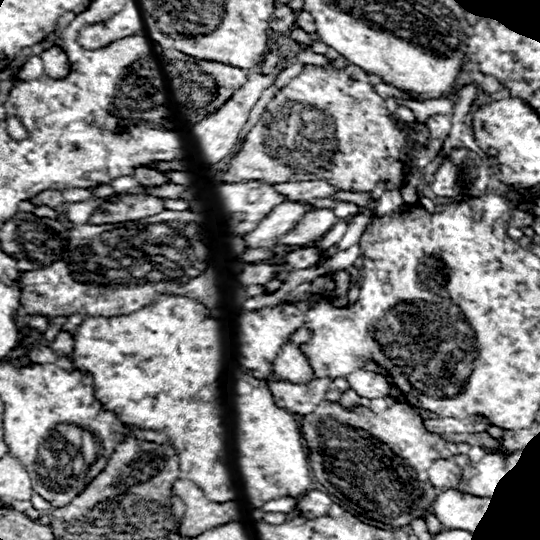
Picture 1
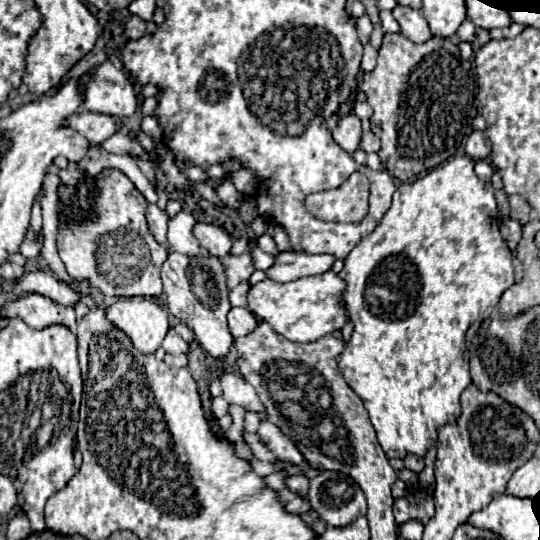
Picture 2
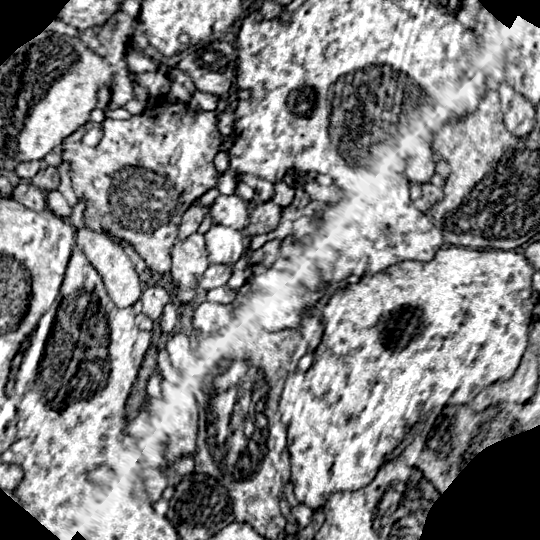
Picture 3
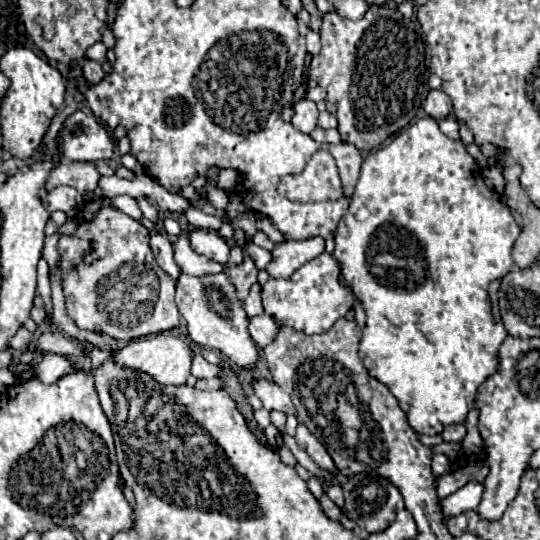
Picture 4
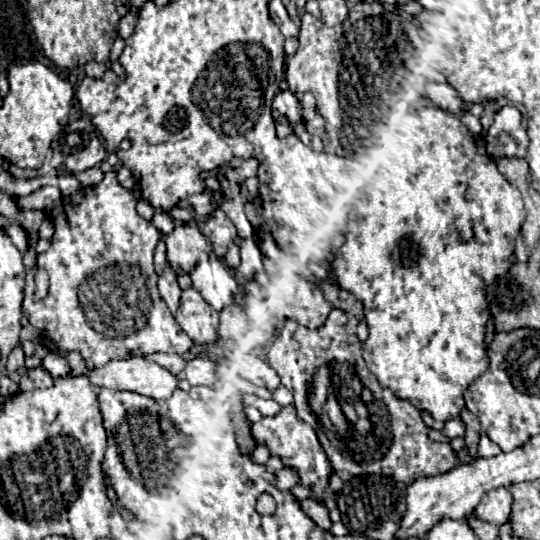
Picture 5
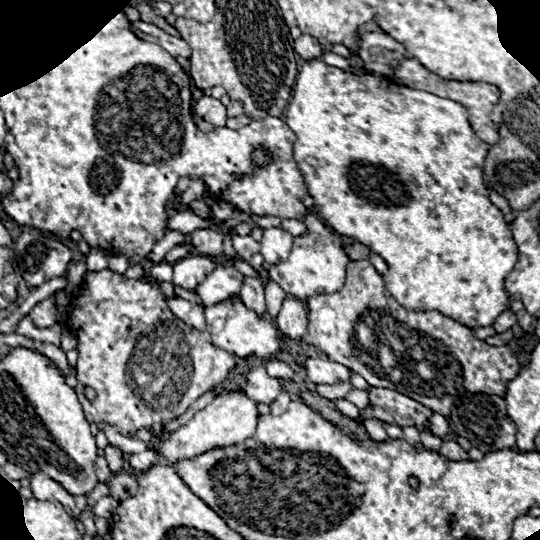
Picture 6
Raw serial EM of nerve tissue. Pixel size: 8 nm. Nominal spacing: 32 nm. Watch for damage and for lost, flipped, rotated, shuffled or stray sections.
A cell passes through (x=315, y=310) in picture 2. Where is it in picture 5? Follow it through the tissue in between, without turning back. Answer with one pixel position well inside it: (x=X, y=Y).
(x=297, y=299)

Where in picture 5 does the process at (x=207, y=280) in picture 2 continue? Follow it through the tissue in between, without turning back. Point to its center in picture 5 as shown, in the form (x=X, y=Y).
(x=195, y=316)

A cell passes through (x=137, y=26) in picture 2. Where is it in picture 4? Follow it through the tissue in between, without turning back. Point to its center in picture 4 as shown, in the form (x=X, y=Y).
(x=93, y=71)

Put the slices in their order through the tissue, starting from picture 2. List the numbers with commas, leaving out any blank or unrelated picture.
2, 4, 1, 6, 3, 5

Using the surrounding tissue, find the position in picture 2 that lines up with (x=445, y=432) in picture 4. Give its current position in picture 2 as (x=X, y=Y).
(x=407, y=460)

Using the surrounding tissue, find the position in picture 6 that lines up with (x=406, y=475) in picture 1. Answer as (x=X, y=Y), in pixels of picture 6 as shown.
(x=231, y=26)

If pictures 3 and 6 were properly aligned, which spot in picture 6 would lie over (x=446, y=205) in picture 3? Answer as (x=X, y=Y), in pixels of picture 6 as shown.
(x=246, y=102)

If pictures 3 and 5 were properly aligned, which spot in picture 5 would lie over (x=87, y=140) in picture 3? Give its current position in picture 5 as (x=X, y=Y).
(x=40, y=290)

